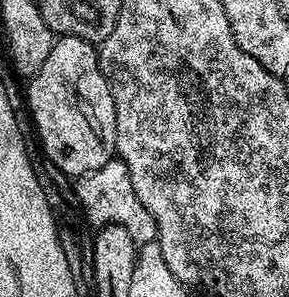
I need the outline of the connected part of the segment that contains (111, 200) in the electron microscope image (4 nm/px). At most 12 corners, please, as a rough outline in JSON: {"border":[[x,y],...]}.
{"border":[[122,159],[75,182],[93,228],[120,224],[136,245],[157,240]]}

